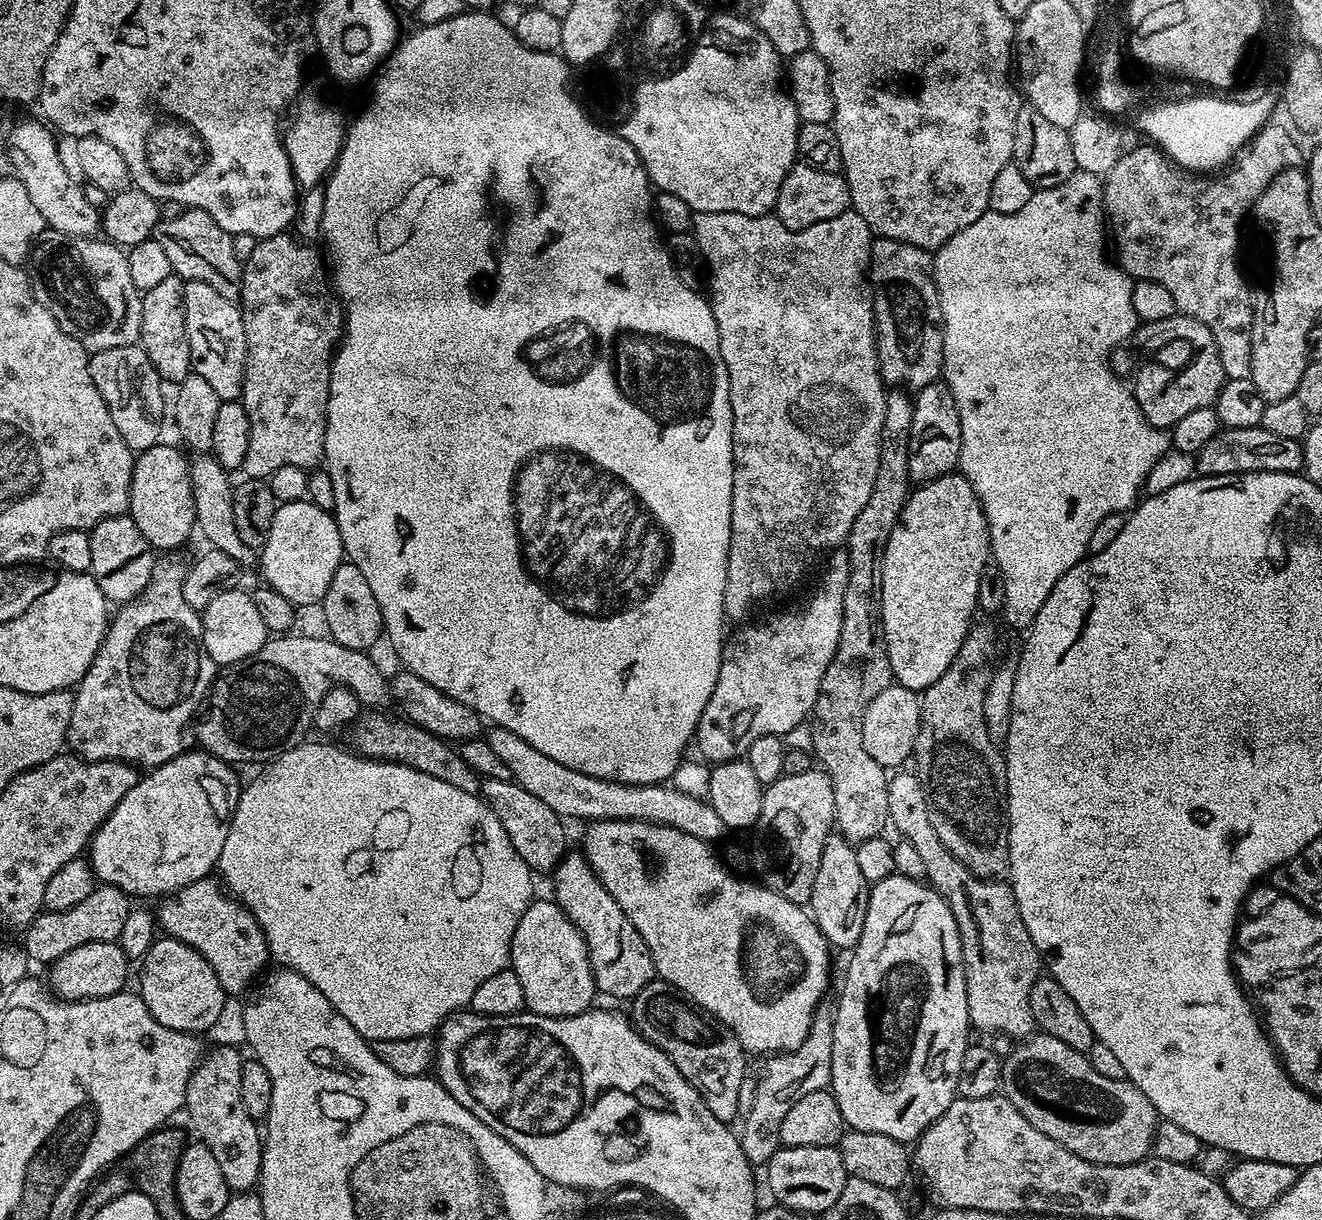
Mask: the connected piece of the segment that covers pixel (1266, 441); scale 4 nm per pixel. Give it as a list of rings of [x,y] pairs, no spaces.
[[[1224,428],[1195,455],[1196,471],[1202,476],[1237,476],[1243,472],[1294,472],[1304,467],[1304,445],[1294,438],[1278,438],[1265,428]]]

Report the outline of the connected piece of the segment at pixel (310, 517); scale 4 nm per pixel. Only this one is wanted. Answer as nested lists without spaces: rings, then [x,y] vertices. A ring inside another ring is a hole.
[[[307,498],[280,504],[264,547],[259,549],[258,564],[259,560],[260,572],[264,575],[263,583],[267,587],[294,606],[319,605],[326,590],[330,590],[334,570],[338,570],[338,566],[346,560],[342,534],[336,525],[335,515],[322,510]]]

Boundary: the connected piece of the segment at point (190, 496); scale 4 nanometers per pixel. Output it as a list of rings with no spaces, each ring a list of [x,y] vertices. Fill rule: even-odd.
[[[167,442],[155,444],[150,450],[139,453],[132,466],[127,515],[131,516],[138,530],[142,530],[142,538],[146,538],[153,549],[182,547],[196,528],[194,490],[186,456]]]

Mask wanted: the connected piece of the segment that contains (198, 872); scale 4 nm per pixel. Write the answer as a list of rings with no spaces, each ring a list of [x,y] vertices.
[[[185,750],[180,755],[175,756],[170,762],[160,764],[157,768],[151,769],[148,776],[141,775],[137,779],[136,784],[130,790],[126,790],[126,794],[118,802],[118,806],[108,815],[103,827],[99,829],[92,836],[92,843],[90,845],[90,863],[92,866],[92,873],[96,875],[97,881],[100,884],[109,884],[115,888],[120,888],[123,892],[127,892],[129,897],[136,898],[136,896],[164,896],[167,892],[172,894],[179,893],[181,888],[195,886],[205,879],[204,876],[212,867],[221,863],[220,855],[222,854],[222,846],[226,846],[226,834],[228,833],[228,825],[232,818],[232,811],[236,808],[236,803],[240,800],[242,791],[242,780],[236,777],[236,772],[229,761],[223,760],[222,757],[217,756],[207,750],[199,750],[200,752],[191,752]]]

